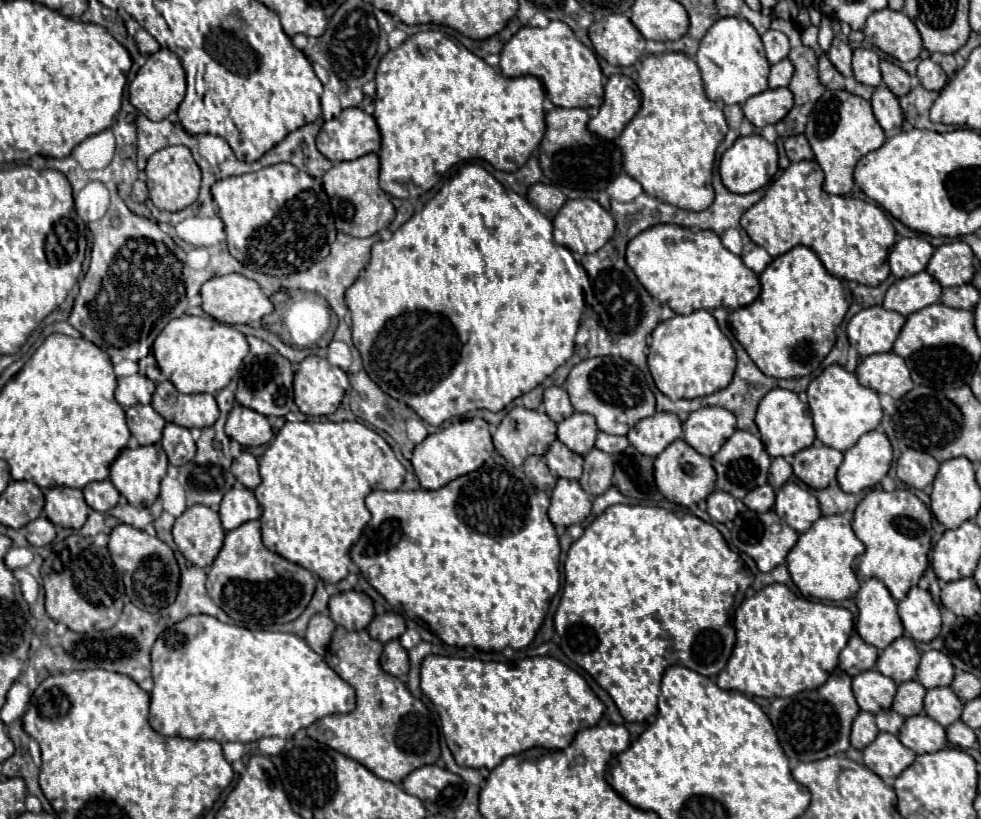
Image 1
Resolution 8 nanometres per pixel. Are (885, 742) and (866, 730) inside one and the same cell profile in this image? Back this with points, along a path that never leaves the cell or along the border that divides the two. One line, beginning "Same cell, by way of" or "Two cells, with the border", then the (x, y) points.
Two cells, with the border (863, 752), (863, 750), (870, 743), (872, 743), (874, 739), (876, 739), (876, 737), (879, 735), (879, 732)

